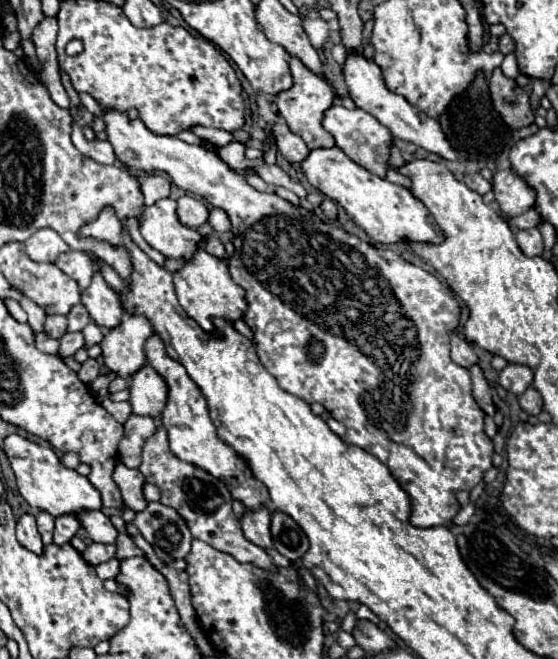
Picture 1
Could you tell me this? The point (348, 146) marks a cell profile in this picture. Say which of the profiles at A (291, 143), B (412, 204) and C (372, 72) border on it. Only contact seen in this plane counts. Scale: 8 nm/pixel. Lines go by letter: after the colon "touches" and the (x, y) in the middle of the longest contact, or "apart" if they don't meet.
A: apart
B: touches (359, 164)
C: touches (379, 122)

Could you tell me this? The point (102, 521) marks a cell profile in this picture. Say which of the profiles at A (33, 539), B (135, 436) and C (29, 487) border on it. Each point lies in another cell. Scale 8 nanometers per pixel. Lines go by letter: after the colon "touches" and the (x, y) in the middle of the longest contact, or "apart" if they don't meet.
A: apart
B: apart
C: touches (88, 510)

